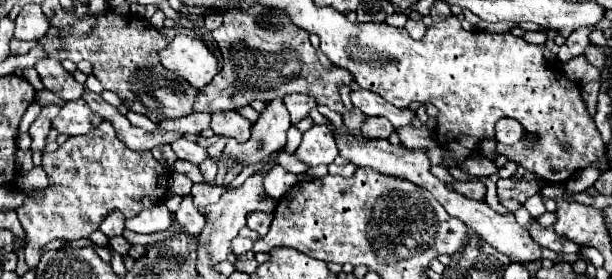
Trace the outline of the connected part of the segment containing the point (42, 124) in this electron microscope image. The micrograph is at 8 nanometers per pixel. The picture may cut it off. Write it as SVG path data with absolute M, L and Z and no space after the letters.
M47 105L41 109L41 115L33 121L33 125L29 129L29 135L33 139L33 143L31 143L33 151L43 153L43 149L47 145L47 135L51 131L51 121L53 121L53 117L57 117L57 113L59 113L59 105Z

